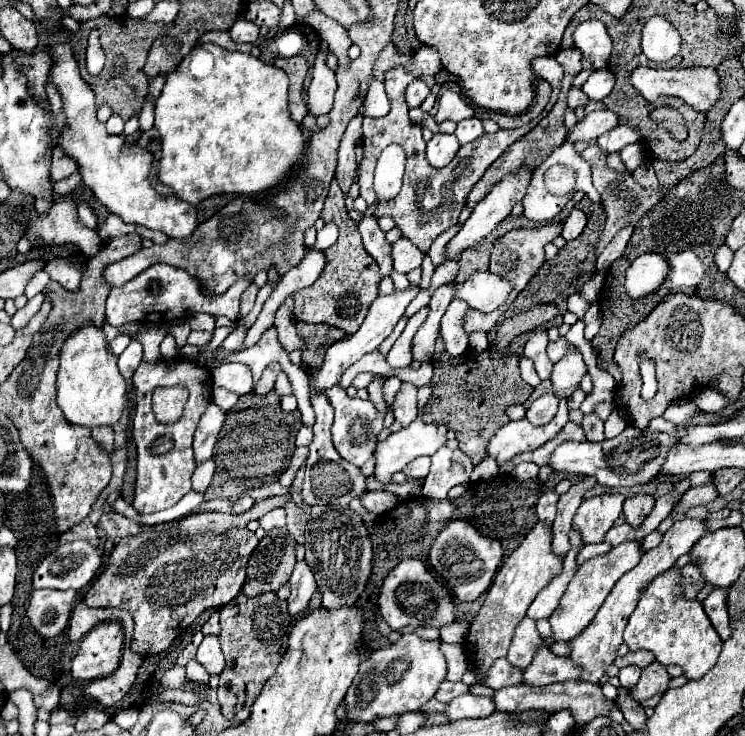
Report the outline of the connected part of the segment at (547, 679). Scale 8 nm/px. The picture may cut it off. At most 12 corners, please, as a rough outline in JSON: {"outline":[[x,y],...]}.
{"outline":[[541,644],[523,684],[577,680],[583,668]]}

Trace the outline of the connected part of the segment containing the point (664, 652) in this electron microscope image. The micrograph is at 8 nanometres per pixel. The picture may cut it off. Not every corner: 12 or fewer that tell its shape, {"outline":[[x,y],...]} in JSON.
{"outline":[[679,570],[659,574],[625,626],[633,652],[711,670],[723,640],[701,602],[683,600]]}

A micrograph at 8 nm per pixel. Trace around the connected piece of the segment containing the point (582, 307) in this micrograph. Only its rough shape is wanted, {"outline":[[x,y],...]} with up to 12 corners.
{"outline":[[579,294],[567,298],[567,310],[583,318],[587,304]]}

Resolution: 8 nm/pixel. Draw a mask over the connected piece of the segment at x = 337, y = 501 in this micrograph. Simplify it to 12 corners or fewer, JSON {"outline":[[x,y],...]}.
{"outline":[[311,392],[303,502],[347,506],[365,476],[331,444],[333,408]]}

